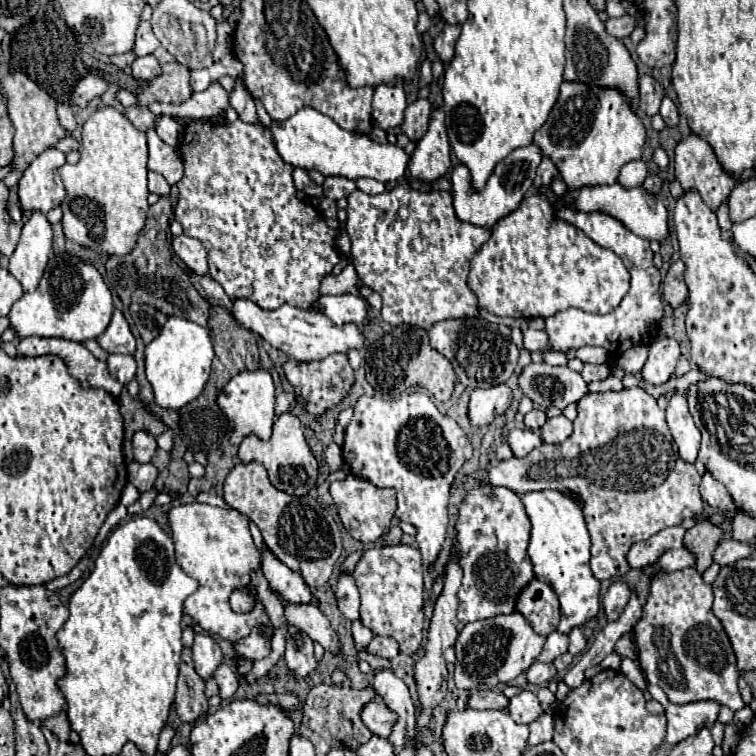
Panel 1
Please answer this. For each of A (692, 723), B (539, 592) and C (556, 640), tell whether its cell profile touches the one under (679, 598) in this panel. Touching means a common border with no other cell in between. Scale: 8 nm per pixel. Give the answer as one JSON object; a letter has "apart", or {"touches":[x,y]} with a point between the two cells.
{"A":{"touches":[682,703]},"B":"apart","C":"apart"}

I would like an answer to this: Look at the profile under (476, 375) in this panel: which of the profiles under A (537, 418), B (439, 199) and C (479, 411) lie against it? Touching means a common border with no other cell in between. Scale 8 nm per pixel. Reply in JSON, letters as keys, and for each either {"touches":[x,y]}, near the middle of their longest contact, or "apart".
{"A":"apart","B":{"touches":[452,319]},"C":{"touches":[487,387]}}

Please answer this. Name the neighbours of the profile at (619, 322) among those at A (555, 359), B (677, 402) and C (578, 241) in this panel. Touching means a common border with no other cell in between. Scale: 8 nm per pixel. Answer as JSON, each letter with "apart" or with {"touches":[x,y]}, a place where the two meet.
{"A":{"touches":[558,350]},"B":"apart","C":{"touches":[601,247]}}

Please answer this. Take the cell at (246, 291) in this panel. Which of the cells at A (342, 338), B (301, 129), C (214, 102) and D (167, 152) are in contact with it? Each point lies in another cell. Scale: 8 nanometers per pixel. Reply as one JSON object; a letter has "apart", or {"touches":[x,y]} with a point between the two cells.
{"A":{"touches":[273,306]},"B":{"touches":[277,150]},"C":{"touches":[205,119]},"D":{"touches":[182,164]}}

